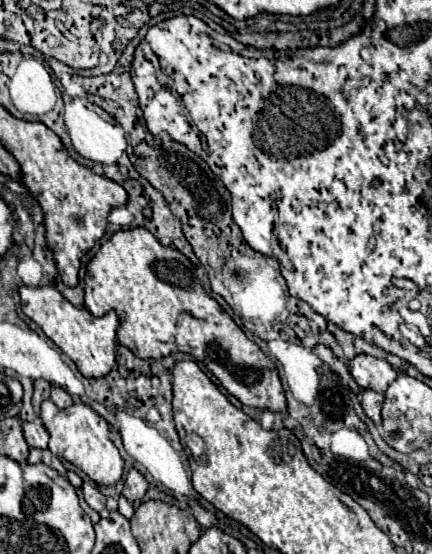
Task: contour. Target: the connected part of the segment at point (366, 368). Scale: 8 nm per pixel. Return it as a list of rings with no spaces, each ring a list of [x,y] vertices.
[[[360,354],[354,360],[348,362],[350,372],[354,380],[364,388],[364,390],[374,390],[374,392],[386,392],[386,388],[398,378],[398,372],[386,362],[378,360],[368,354]]]

